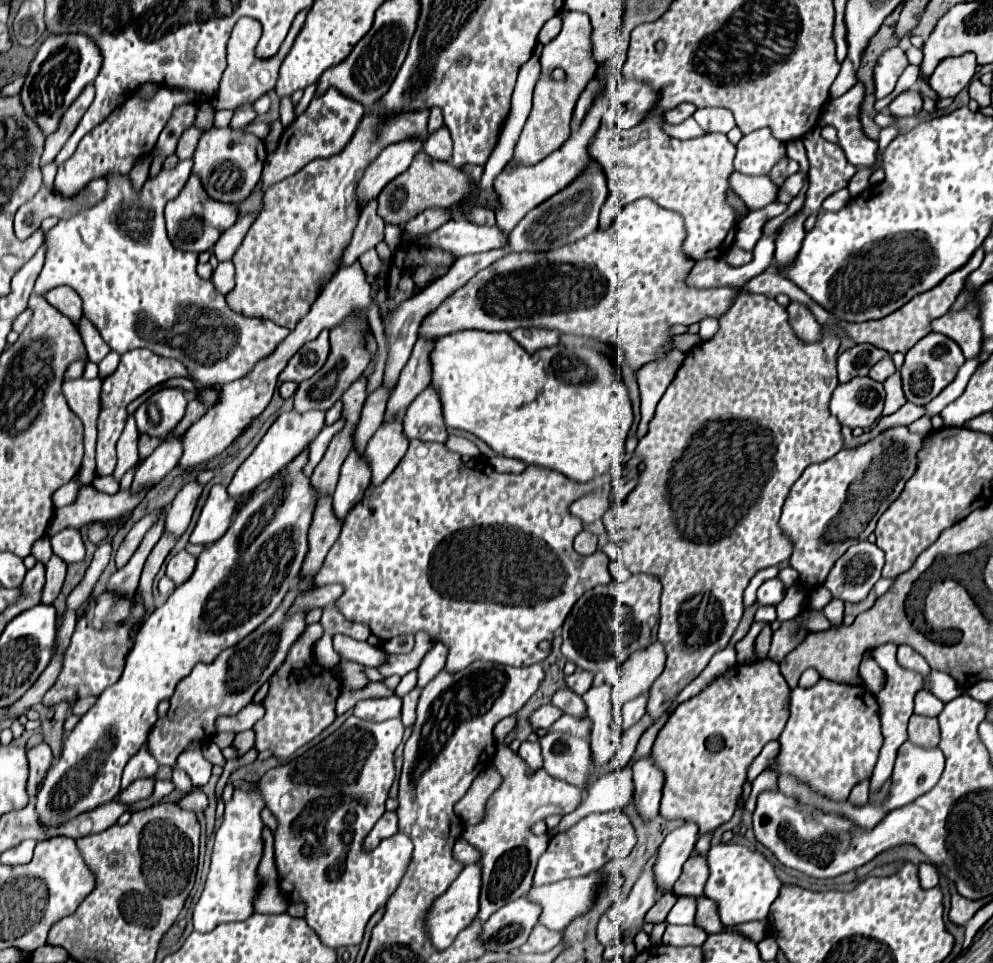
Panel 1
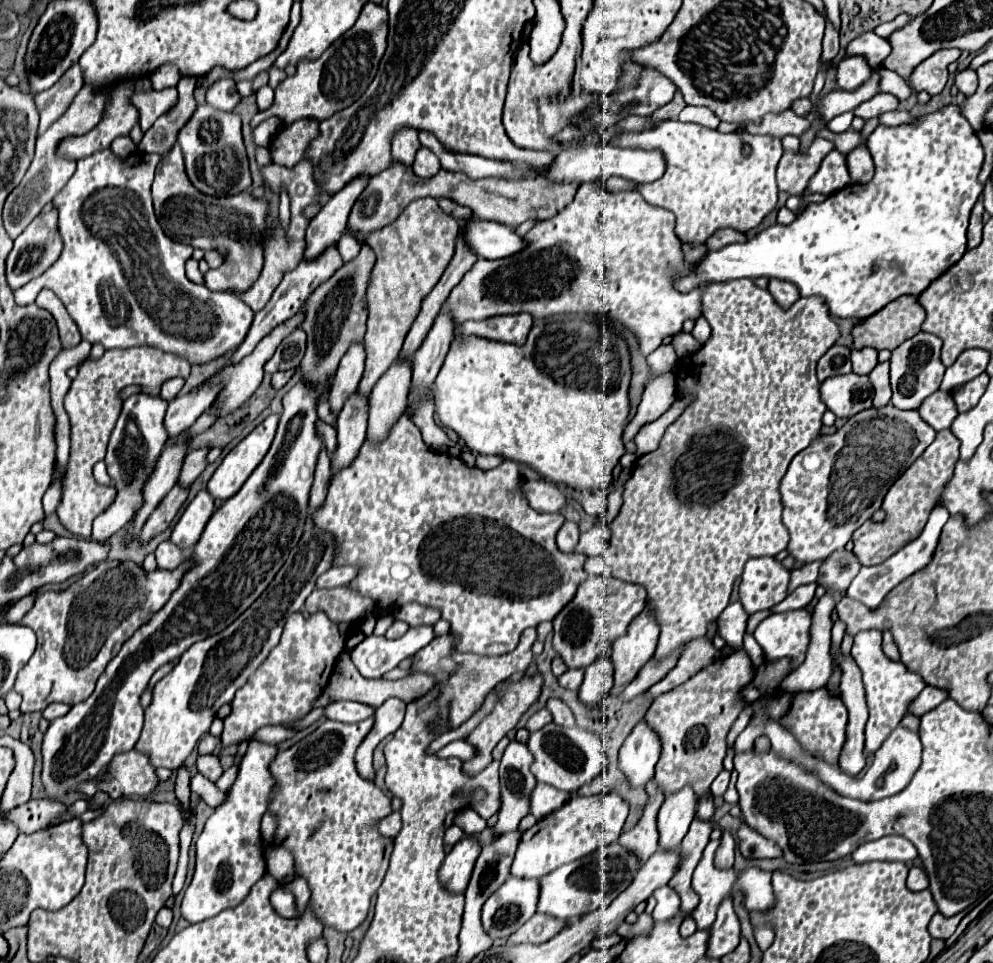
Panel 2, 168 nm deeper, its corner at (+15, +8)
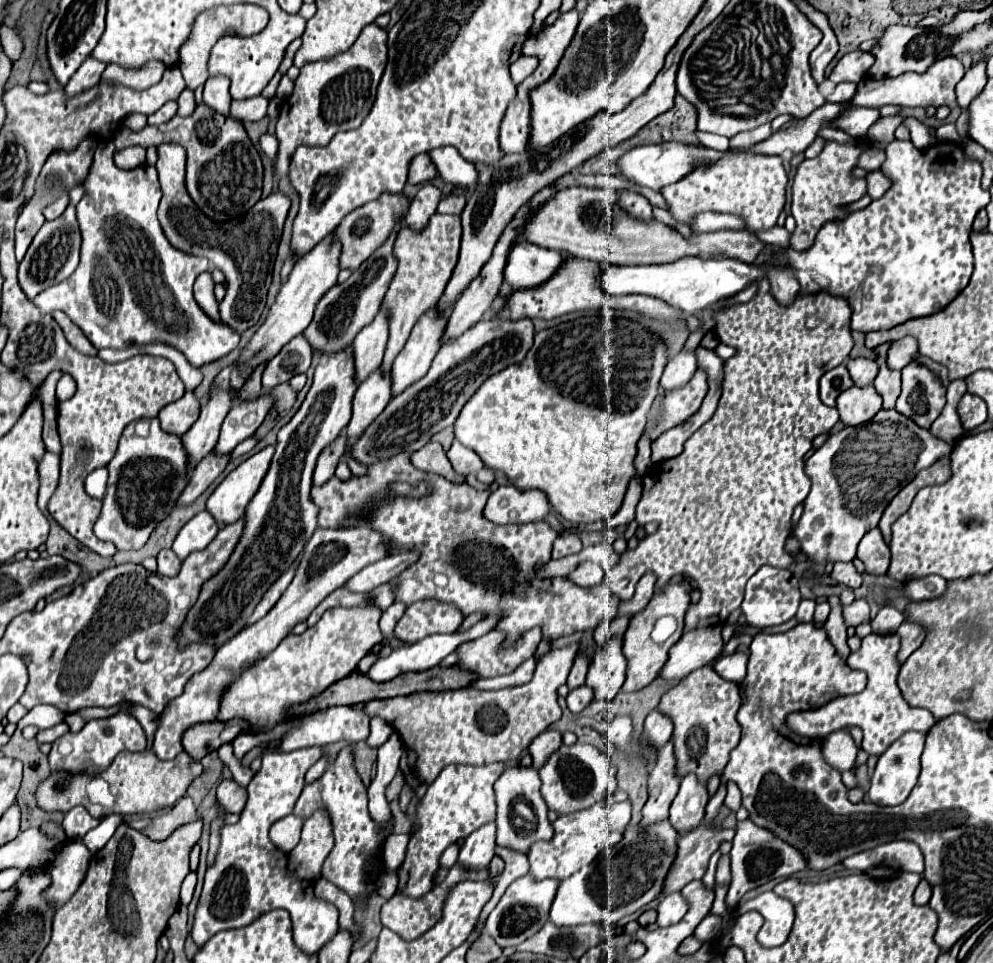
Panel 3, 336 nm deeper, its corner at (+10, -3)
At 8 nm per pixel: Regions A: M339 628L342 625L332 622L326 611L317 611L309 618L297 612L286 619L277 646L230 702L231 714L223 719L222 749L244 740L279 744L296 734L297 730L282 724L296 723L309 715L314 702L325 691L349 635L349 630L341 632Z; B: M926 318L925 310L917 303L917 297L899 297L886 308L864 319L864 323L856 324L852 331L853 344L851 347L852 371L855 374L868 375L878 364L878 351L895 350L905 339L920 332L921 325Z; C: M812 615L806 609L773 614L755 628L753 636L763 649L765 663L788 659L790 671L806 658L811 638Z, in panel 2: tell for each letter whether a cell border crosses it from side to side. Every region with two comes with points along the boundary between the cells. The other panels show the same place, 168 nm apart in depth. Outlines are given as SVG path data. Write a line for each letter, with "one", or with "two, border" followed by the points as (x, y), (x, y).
A: two, border (281, 724), (263, 725), (245, 739)
B: two, border (851, 348), (869, 346), (878, 350)
C: one

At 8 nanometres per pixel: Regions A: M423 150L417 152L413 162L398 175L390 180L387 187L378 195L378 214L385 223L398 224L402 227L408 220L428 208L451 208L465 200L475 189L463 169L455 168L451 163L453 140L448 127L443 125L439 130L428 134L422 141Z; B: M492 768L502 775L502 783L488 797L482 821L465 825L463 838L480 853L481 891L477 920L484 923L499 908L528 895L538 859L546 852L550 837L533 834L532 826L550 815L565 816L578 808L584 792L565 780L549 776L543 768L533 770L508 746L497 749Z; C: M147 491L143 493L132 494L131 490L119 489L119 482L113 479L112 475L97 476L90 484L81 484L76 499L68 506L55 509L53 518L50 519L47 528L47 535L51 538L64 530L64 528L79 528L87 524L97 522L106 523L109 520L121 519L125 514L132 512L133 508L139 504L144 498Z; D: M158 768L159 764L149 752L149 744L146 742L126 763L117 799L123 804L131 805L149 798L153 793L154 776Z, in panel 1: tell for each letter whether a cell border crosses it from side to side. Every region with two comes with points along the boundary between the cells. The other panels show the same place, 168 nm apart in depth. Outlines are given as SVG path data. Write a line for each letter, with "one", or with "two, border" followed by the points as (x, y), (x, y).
A: two, border (422, 151), (425, 151), (434, 159), (450, 161)
B: one
C: two, border (90, 483), (105, 493), (113, 494), (119, 490)
D: two, border (153, 777), (136, 778), (121, 789)

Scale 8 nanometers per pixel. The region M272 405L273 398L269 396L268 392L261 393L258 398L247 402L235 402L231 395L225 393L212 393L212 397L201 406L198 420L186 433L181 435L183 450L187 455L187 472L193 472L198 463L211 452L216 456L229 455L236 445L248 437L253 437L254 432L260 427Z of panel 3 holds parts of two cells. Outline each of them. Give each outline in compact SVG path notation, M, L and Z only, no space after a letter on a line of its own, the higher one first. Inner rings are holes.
M212 393L212 397L201 406L198 420L181 435L183 450L187 455L188 473L193 472L198 463L213 452L223 419L230 412L233 402L231 395Z
M268 392L261 393L258 398L247 402L234 401L230 412L223 419L213 453L216 456L229 455L236 445L248 437L253 437L272 405L273 398Z

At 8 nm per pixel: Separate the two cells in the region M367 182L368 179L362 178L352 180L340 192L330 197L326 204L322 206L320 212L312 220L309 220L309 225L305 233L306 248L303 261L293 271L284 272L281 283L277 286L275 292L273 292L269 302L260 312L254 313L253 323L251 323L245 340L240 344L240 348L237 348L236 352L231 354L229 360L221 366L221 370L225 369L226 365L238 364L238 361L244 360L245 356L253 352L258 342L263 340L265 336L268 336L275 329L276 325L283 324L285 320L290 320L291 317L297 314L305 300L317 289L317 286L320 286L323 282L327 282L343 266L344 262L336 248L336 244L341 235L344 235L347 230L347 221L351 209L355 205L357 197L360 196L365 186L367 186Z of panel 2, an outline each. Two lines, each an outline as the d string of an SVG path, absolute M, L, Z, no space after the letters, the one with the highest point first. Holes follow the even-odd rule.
M356 178L330 197L320 212L309 220L305 233L304 261L317 259L326 248L336 246L347 230L349 214L357 197L367 186L368 179Z
M331 246L330 248L326 248L325 252L323 252L321 256L318 256L317 259L310 261L303 260L293 271L284 272L281 283L277 286L275 292L273 292L269 302L260 312L254 313L253 323L251 323L245 340L240 344L240 348L237 348L236 352L231 354L229 360L221 366L221 370L225 369L226 365L238 364L238 361L244 360L245 356L253 352L258 342L263 340L265 336L268 336L269 333L275 329L276 325L283 324L285 320L290 320L291 317L297 314L305 300L317 289L317 286L320 286L323 282L327 282L343 264L344 262L336 246Z

